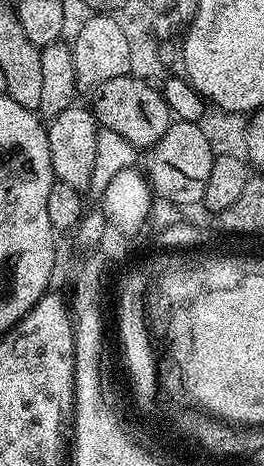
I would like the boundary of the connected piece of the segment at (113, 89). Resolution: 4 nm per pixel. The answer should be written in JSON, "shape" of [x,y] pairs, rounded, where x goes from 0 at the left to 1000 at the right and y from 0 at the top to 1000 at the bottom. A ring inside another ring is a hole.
{"shape":[[[496,159],[455,161],[364,189],[367,215],[345,221],[352,249],[394,279],[451,285],[523,320],[572,320],[633,285],[648,262],[614,197],[568,172],[527,172]]]}

